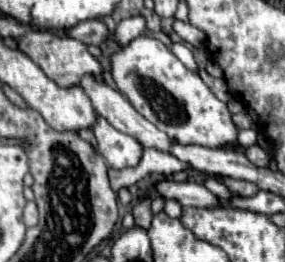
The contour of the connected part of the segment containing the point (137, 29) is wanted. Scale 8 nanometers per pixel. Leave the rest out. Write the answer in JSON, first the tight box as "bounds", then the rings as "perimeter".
{"bounds":[114,16,146,45],"perimeter":[[[142,16],[125,18],[120,21],[114,31],[114,40],[121,45],[128,44],[132,39],[135,39],[146,28],[145,18]]]}

